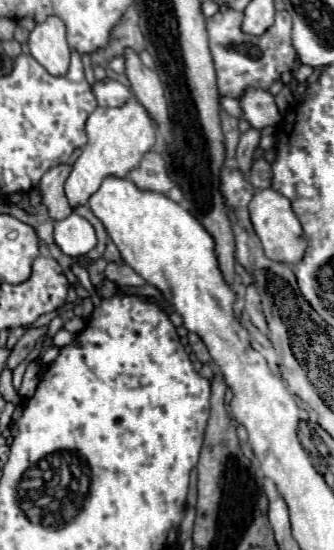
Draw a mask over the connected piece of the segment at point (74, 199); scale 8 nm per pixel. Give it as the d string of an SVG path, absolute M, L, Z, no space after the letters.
M131 96L119 108L97 108L89 114L85 122L87 144L73 164L73 170L67 178L67 198L71 206L87 204L89 196L101 186L103 178L107 176L127 176L127 170L135 168L143 154L149 152L155 144L155 120L147 112L147 108Z

